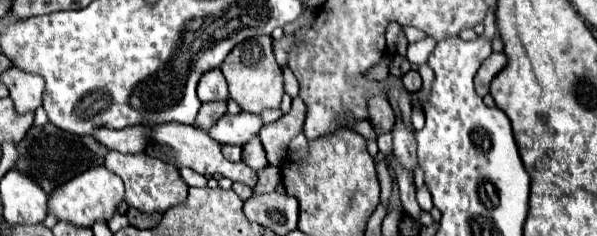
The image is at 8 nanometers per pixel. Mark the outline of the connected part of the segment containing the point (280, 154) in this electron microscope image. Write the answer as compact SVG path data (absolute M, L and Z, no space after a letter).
M294 98L292 110L288 114L284 114L280 120L272 124L262 126L258 136L264 144L268 162L272 166L278 166L288 156L288 144L302 130L304 120L306 120L306 104L300 98Z

